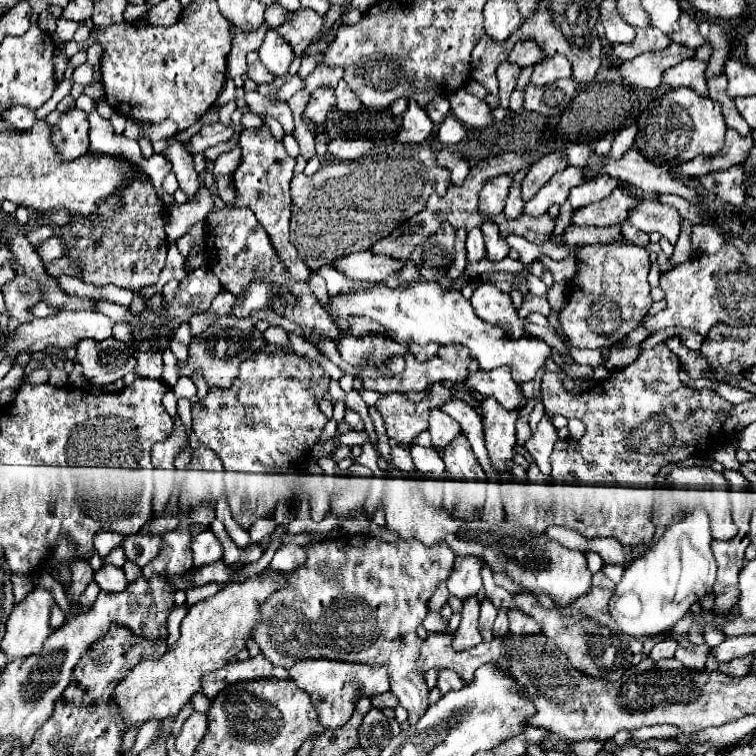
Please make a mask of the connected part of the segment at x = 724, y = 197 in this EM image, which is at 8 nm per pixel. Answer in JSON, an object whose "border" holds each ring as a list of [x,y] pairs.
{"border":[[[735,165],[727,171],[719,171],[719,173],[709,173],[705,177],[699,177],[701,185],[715,193],[721,201],[727,201],[731,205],[743,205],[747,191],[745,191],[745,171],[743,165]]]}

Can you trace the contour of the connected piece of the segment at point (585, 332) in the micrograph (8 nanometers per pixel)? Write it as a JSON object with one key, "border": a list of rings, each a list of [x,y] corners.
{"border":[[[583,245],[577,249],[575,291],[567,295],[567,305],[559,313],[565,335],[577,349],[605,349],[627,337],[651,307],[649,295],[649,251],[627,245]]]}

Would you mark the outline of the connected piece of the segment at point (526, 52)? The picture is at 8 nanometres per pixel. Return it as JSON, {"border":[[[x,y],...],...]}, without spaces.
{"border":[[[525,39],[525,41],[517,41],[515,43],[515,47],[509,53],[507,61],[517,63],[519,67],[529,67],[529,65],[537,65],[543,59],[545,59],[545,53],[543,53],[543,49],[539,49],[537,41]]]}

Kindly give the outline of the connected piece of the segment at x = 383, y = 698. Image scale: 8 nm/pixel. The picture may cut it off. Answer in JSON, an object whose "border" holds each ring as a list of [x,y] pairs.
{"border":[[[391,691],[373,696],[371,698],[371,702],[375,708],[389,707],[394,709],[399,705],[398,699],[392,694]]]}

